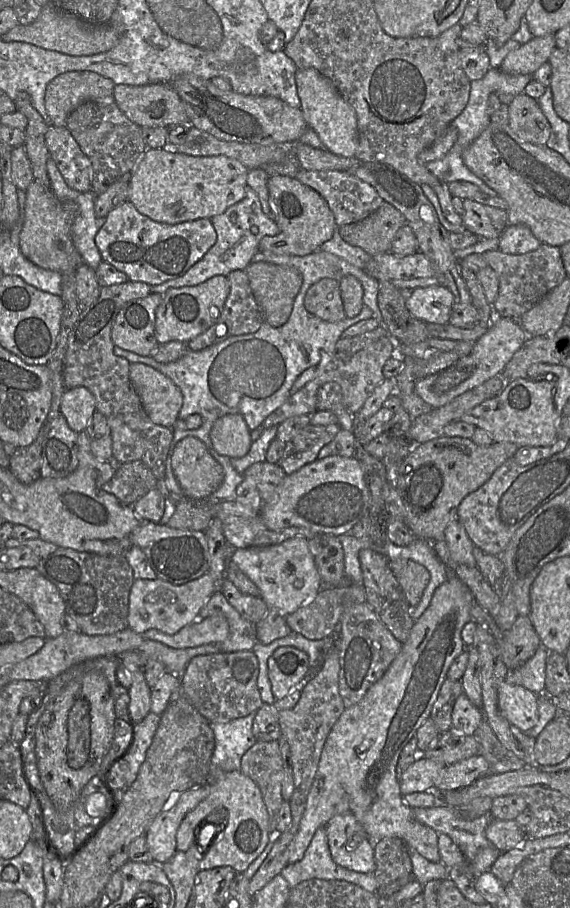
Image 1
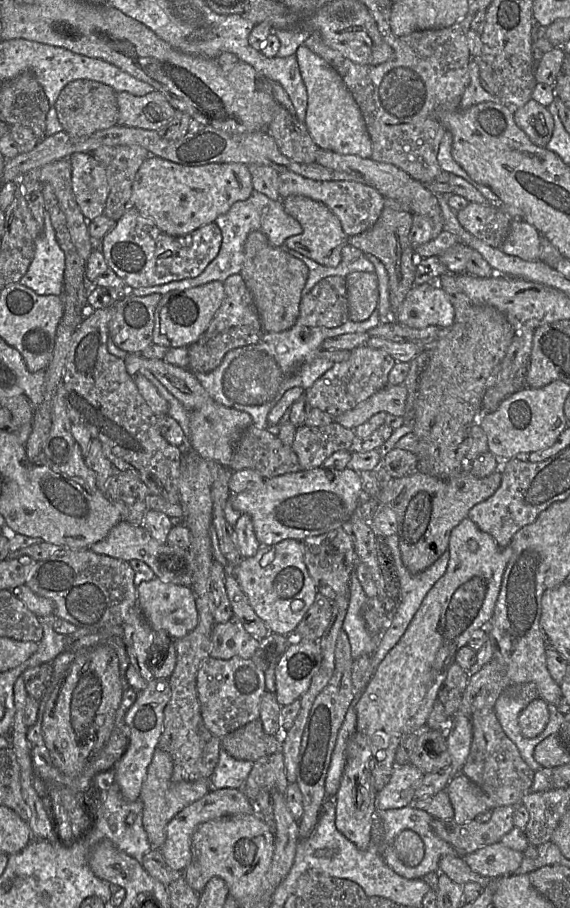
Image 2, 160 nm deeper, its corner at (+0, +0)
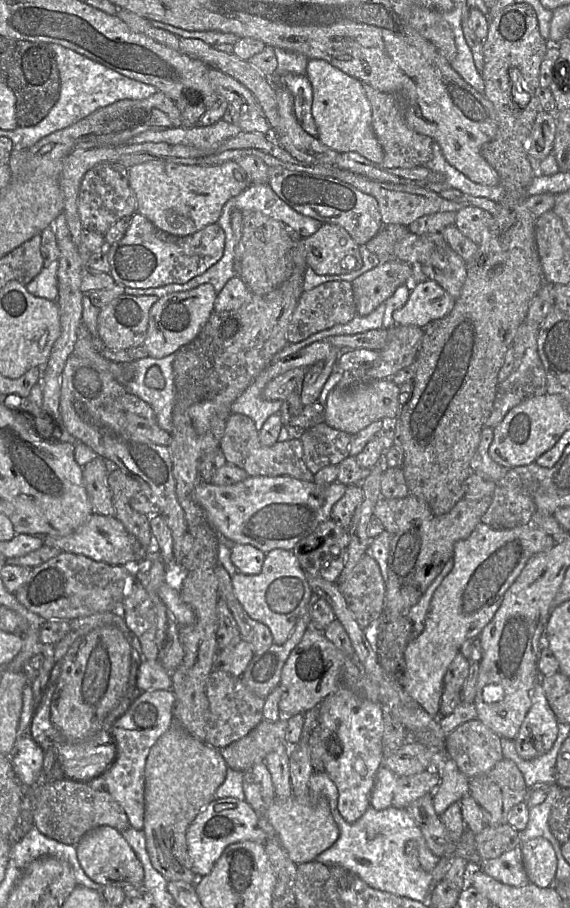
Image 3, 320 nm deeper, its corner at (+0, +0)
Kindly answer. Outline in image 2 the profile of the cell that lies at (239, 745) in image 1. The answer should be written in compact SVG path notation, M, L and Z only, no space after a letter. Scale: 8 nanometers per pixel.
M220 745L218 762L209 779L210 784L214 789L240 789L252 767L253 762L233 758Z

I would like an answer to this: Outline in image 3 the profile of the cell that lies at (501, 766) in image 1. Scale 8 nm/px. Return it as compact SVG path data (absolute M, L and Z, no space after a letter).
M503 758L487 773L469 779L469 794L489 814L492 826L508 823L511 809L526 801L528 787L517 765Z

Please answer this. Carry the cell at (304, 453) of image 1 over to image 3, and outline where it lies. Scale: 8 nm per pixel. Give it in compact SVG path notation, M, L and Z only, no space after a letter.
M321 421L300 432L304 461L312 474L330 465L337 465L349 455L350 434Z

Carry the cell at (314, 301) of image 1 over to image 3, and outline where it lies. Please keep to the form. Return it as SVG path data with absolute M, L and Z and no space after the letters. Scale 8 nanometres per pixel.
M347 281L324 283L311 291L304 291L302 294L288 326L288 342L299 343L318 332L330 329L338 324L346 324L356 315L358 313L352 284Z

